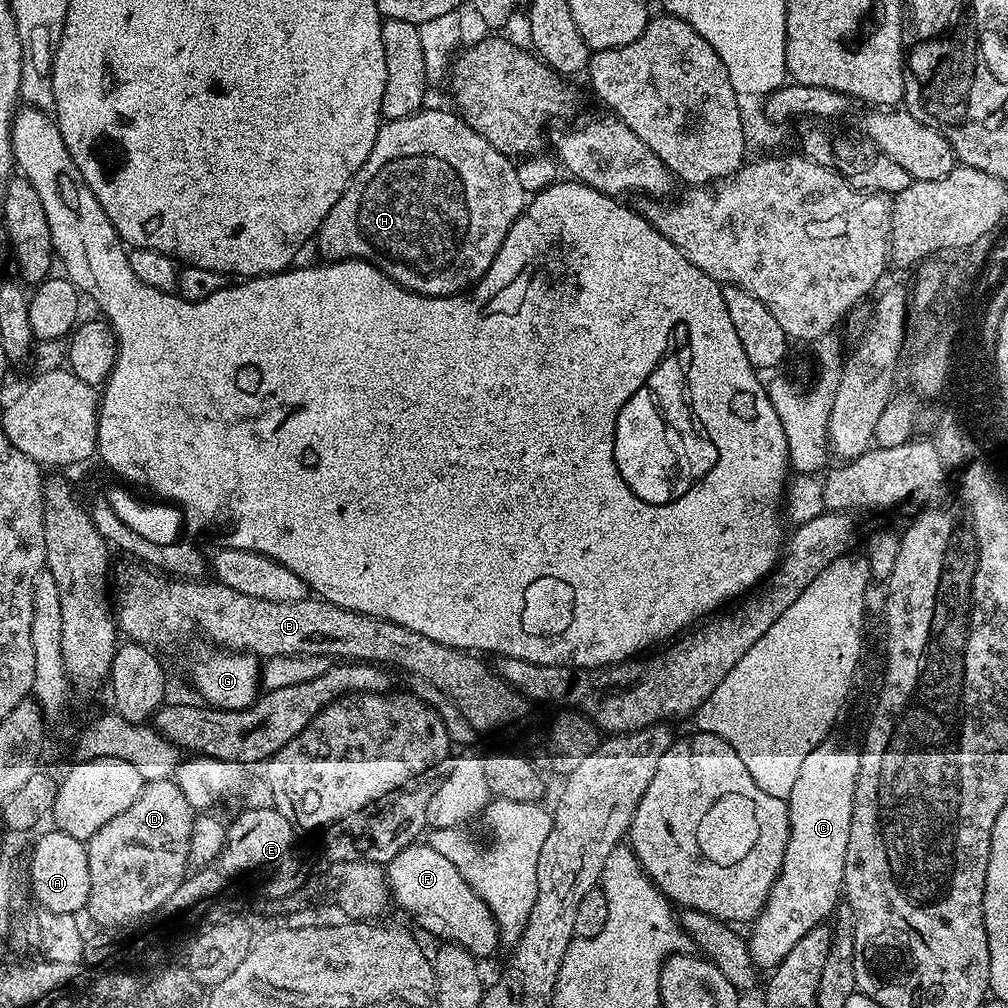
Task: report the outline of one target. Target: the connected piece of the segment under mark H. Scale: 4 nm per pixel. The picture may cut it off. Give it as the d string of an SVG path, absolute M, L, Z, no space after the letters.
M425 107L423 110L416 112L413 116L407 116L401 120L390 120L381 123L376 141L374 142L374 150L370 150L370 154L366 158L366 162L354 174L354 178L348 181L348 188L338 198L338 202L334 202L334 206L330 210L330 214L326 214L326 218L320 224L320 231L318 233L318 241L320 240L321 257L331 258L332 260L366 260L368 263L373 264L378 271L388 276L396 284L401 284L404 288L409 288L411 292L416 292L420 296L454 296L463 293L473 282L481 280L486 274L486 270L490 270L490 266L494 262L494 258L498 254L498 250L502 246L502 242L506 238L506 234L510 230L510 226L514 226L514 222L518 217L523 216L526 207L526 193L522 182L518 182L518 174L516 173L513 161L507 156L503 156L498 150L494 150L494 146L490 146L490 142L486 142L486 138L482 138L471 128L465 120L460 119L455 111L443 112L440 108Z

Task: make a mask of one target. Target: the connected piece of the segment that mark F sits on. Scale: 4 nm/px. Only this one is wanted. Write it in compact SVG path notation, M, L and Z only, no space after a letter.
M405 843L388 861L386 875L391 903L405 908L426 931L441 936L441 941L460 944L477 958L490 955L502 944L496 920L486 902L462 878L458 866L428 843Z

